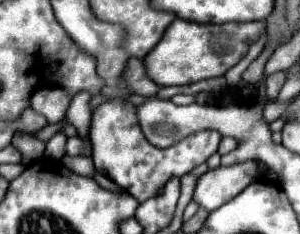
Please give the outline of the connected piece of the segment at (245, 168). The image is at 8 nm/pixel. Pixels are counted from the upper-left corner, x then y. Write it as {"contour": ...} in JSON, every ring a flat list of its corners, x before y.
{"contour":[[245,161,231,167,217,167,197,179,193,201,205,211,215,211,217,207,239,195,257,177,259,171,257,163,253,161]]}

